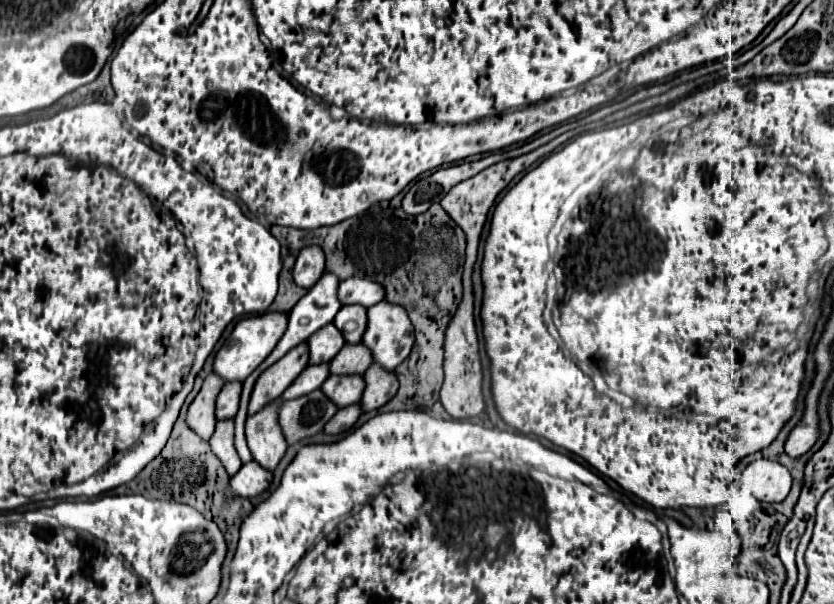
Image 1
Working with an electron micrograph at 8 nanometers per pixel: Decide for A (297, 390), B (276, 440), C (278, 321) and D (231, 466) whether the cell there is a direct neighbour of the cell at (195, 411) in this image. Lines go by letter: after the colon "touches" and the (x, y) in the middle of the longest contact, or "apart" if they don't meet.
A: apart
B: apart
C: touches (218, 376)
D: touches (213, 431)

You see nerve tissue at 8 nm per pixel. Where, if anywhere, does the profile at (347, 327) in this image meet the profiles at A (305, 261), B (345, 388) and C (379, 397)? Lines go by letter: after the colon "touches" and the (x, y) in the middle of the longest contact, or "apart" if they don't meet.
A: apart
B: apart
C: apart

